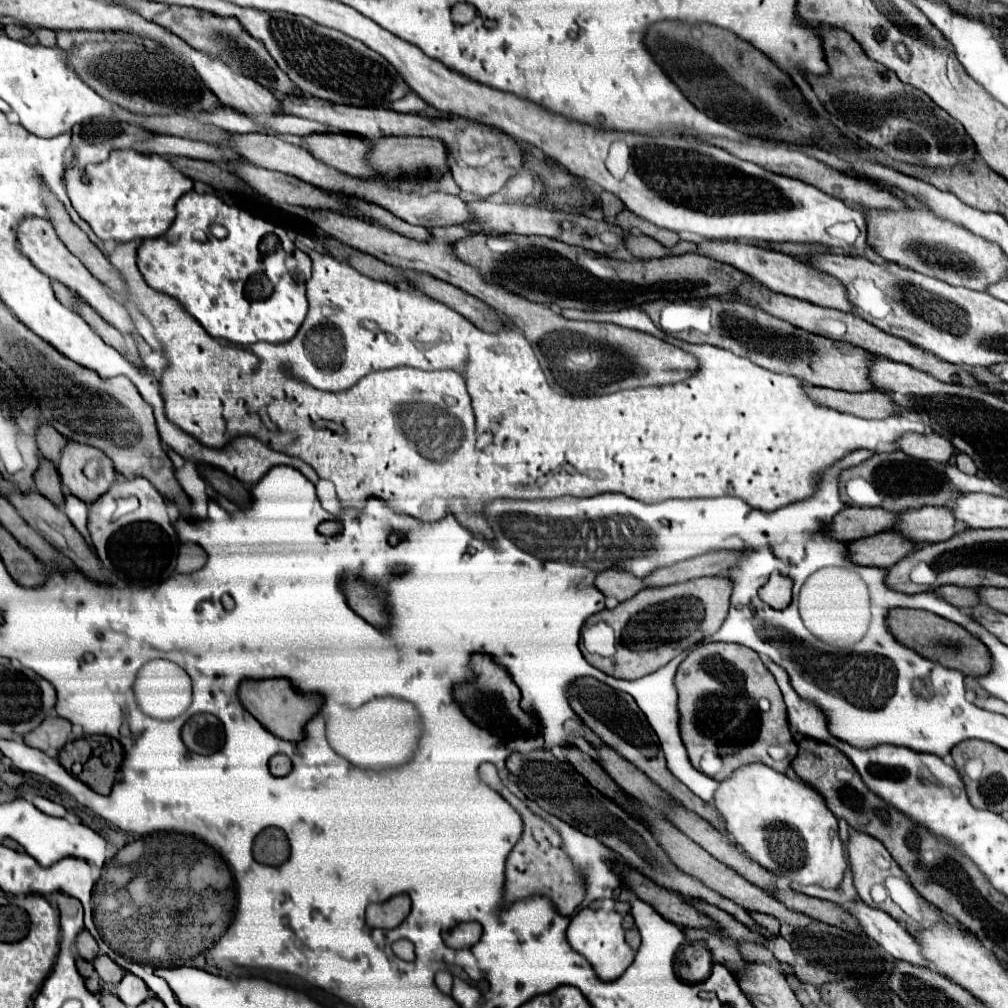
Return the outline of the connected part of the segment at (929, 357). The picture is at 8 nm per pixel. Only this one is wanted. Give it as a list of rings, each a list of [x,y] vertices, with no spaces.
[[[744,284],[740,288],[736,288],[736,292],[746,298],[746,300],[758,300],[758,306],[764,308],[766,312],[774,314],[776,318],[784,318],[786,322],[794,324],[796,328],[802,328],[806,332],[812,332],[812,334],[818,334],[818,336],[824,336],[824,338],[830,338],[830,340],[838,340],[838,342],[848,342],[848,344],[854,344],[854,346],[860,346],[876,356],[884,356],[884,358],[890,358],[890,360],[896,360],[896,362],[904,362],[904,364],[910,364],[914,368],[920,368],[944,382],[956,382],[960,386],[972,386],[972,388],[980,388],[984,390],[980,384],[976,384],[972,380],[972,376],[964,370],[960,370],[960,366],[954,366],[954,364],[948,364],[944,360],[940,360],[938,356],[934,354],[928,354],[926,350],[918,348],[918,346],[912,346],[910,342],[902,340],[902,338],[896,338],[892,334],[886,334],[882,332],[880,328],[864,322],[860,316],[856,314],[844,314],[844,312],[838,312],[838,310],[828,310],[828,308],[820,308],[816,304],[810,304],[810,302],[804,302],[804,300],[798,300],[798,298],[790,298],[790,296],[784,296],[784,294],[776,294],[768,288],[762,290],[760,284]]]

